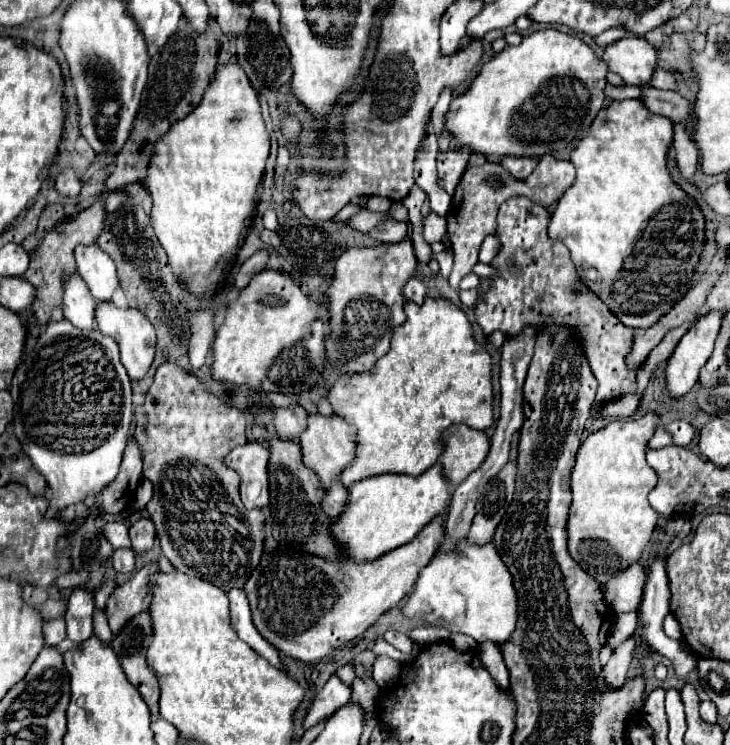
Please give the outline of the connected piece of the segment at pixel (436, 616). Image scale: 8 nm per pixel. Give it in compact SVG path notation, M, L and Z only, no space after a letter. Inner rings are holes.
M467 540L459 542L453 552L437 554L419 572L413 592L401 610L407 618L425 622L427 626L445 626L451 632L461 632L475 640L491 640L495 644L501 644L513 638L513 632L517 628L517 616L519 616L517 590L513 588L513 576L509 576L509 570L505 568L501 556L497 556L495 544L475 546L475 544L469 544Z

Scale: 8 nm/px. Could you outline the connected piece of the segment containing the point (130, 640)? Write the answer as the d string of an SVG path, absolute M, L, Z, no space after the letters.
M145 610L145 612L139 612L137 616L133 616L133 620L129 620L123 628L121 628L121 632L115 636L115 640L111 642L111 648L115 650L115 654L119 656L119 662L121 662L121 668L123 668L123 672L125 672L125 676L129 678L129 682L139 690L139 694L143 696L143 700L147 702L147 706L149 706L149 710L151 710L151 720L155 722L155 720L159 720L161 718L161 714L159 714L159 694L161 694L161 690L159 690L159 682L157 682L157 676L153 674L153 670L149 668L149 664L147 664L147 656L145 656L145 652L147 652L147 646L151 644L151 640L153 640L153 622L151 622L151 616L149 616L149 610Z

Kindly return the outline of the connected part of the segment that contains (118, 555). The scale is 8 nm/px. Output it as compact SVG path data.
M131 548L115 550L113 552L113 568L117 574L131 574L135 570L135 552Z

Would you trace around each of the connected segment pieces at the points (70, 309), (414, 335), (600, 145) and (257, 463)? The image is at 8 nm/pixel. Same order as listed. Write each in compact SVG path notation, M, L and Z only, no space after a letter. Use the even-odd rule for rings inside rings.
M71 274L65 284L63 294L63 314L73 326L81 328L95 328L95 306L87 284L83 284L79 274Z
M425 298L425 302L421 306L417 306L415 302L407 302L405 304L405 314L407 314L407 322L395 330L393 340L391 340L391 350L381 356L375 364L375 368L369 374L345 374L341 376L335 386L329 390L329 402L335 410L335 414L339 414L345 422L351 422L351 426L357 428L357 458L351 462L351 466L347 466L341 474L341 482L343 486L351 486L363 478L369 476L377 476L377 474L387 474L387 472L395 472L395 474L409 474L409 476L419 476L423 474L429 466L433 466L439 456L441 456L441 432L445 432L445 428L451 428L451 424L467 424L471 428L479 428L485 430L489 426L495 424L495 414L493 414L493 384L491 384L491 376L493 376L493 366L491 366L491 356L485 348L481 348L481 344L475 340L473 336L473 326L465 314L465 310L449 300L443 298Z
M615 100L615 102L607 104L593 120L589 136L583 138L577 144L577 148L571 152L571 162L577 168L577 178L575 178L575 184L571 184L565 190L555 212L551 214L549 236L559 238L569 248L571 260L577 268L577 276L583 280L583 284L587 288L591 288L609 306L609 310L623 324L627 324L631 328L651 328L655 322L659 322L659 318L663 314L667 314L691 290L691 278L699 264L699 262L693 262L693 258L701 258L701 252L705 250L705 216L703 216L699 204L675 184L675 180L669 172L669 166L667 166L667 152L669 152L671 144L673 144L673 122L669 118L661 118L661 116L649 112L641 100L621 100L621 102Z
M259 442L237 446L225 458L225 464L241 476L241 500L245 508L263 508L269 504L269 448Z

